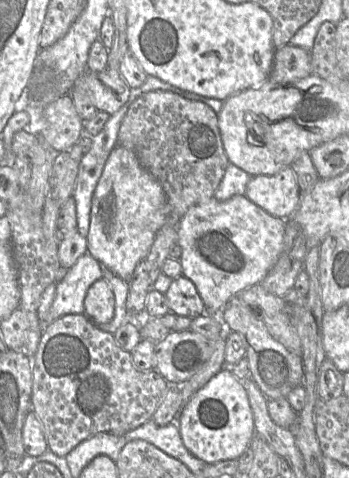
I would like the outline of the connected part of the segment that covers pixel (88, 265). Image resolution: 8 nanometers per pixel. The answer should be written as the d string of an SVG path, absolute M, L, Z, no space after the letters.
M90 253L83 254L56 285L55 298L44 321L44 329L67 314L83 314L84 299L90 286L103 278L100 262Z

